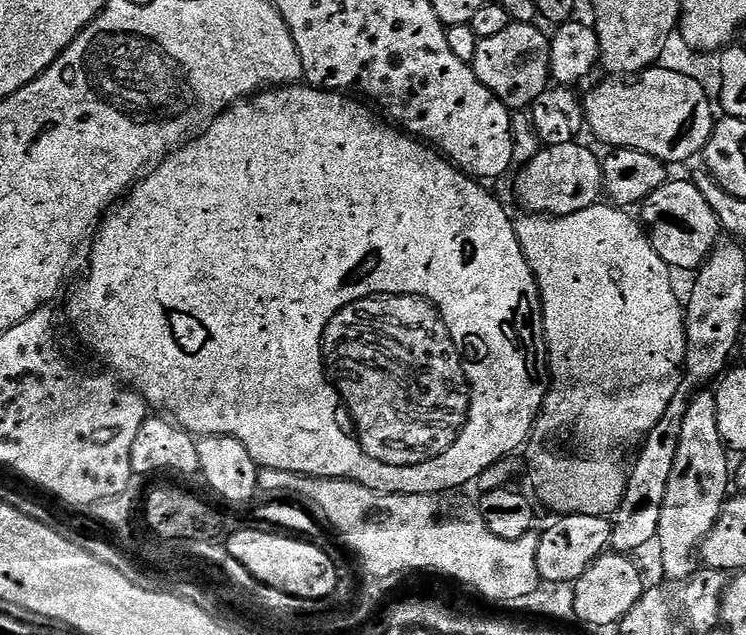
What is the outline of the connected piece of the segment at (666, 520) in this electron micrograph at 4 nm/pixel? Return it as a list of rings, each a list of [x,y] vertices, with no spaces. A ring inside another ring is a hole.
[[[701,390],[688,403],[686,418],[682,418],[682,439],[678,441],[678,455],[674,470],[666,486],[666,502],[662,502],[662,518],[658,521],[656,541],[661,544],[661,569],[672,580],[689,580],[698,567],[700,543],[718,522],[725,500],[729,499],[729,449],[718,434],[716,393]]]

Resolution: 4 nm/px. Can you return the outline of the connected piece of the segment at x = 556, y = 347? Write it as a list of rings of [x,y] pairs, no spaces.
[[[597,202],[586,210],[578,210],[578,214],[569,216],[542,216],[539,214],[520,214],[515,217],[516,237],[522,246],[528,265],[536,275],[536,284],[540,287],[540,302],[544,306],[544,343],[548,345],[548,371],[550,373],[550,391],[544,399],[544,411],[536,420],[535,431],[560,432],[563,428],[573,428],[576,436],[589,448],[585,456],[559,456],[556,452],[536,452],[526,460],[526,468],[532,471],[532,484],[541,500],[548,506],[552,514],[573,516],[574,514],[590,514],[591,516],[607,516],[619,512],[624,497],[626,468],[611,456],[612,448],[620,448],[631,440],[639,441],[648,435],[666,414],[666,406],[670,406],[674,394],[680,389],[680,377],[684,367],[686,354],[686,330],[684,329],[685,305],[676,297],[676,288],[672,285],[673,269],[669,268],[662,258],[658,258],[658,250],[654,250],[651,239],[642,227],[641,221],[627,216],[625,209],[613,206],[608,202]]]

